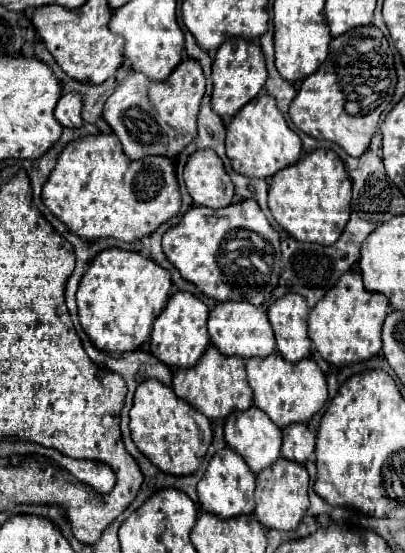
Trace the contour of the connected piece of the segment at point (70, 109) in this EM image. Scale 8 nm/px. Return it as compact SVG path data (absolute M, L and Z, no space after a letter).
M66 93L56 103L54 115L60 121L60 125L64 125L64 127L80 127L82 125L80 109L82 109L82 97L76 93Z

